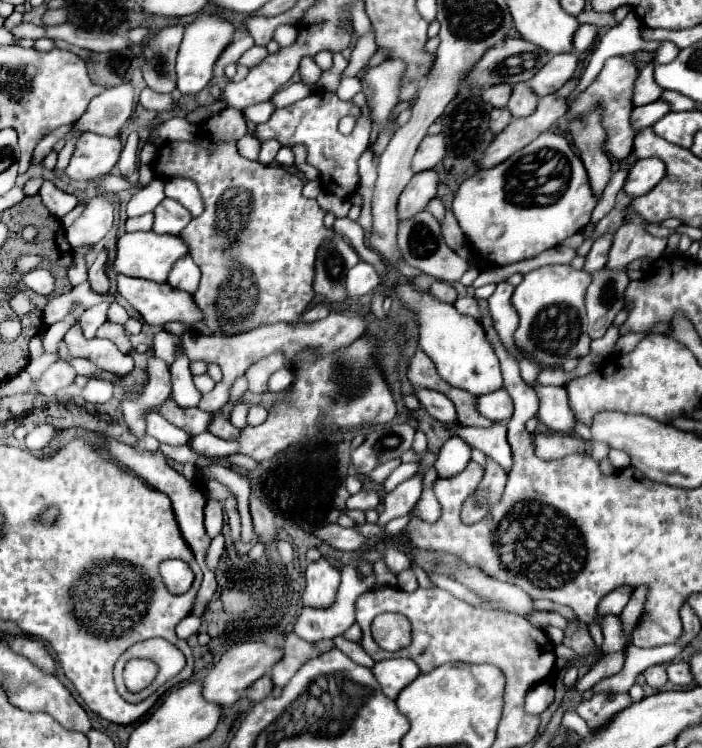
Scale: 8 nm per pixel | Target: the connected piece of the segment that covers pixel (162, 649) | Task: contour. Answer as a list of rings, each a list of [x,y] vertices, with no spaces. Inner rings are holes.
[[[153,638],[143,642],[137,642],[133,644],[127,652],[121,654],[121,658],[117,660],[115,664],[115,684],[117,684],[117,690],[119,694],[129,700],[129,702],[141,702],[145,698],[149,698],[159,686],[163,686],[167,680],[171,680],[175,674],[179,674],[185,666],[185,656],[181,654],[179,648],[175,648],[171,642],[163,640],[163,638]],[[131,658],[147,658],[151,662],[155,662],[159,666],[159,674],[155,678],[155,682],[145,688],[143,692],[137,692],[137,694],[131,694],[125,684],[123,684],[123,666],[131,660]]]

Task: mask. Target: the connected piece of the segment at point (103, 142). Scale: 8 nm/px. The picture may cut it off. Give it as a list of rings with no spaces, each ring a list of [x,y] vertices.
[[[87,132],[79,138],[65,172],[71,180],[91,180],[103,176],[117,164],[121,148],[121,140],[111,140],[107,136]]]

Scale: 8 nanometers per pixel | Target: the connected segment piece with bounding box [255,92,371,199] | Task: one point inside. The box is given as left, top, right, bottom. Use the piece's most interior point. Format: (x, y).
(313, 121)

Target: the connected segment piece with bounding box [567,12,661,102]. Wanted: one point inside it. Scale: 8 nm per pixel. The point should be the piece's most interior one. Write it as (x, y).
(624, 39)

